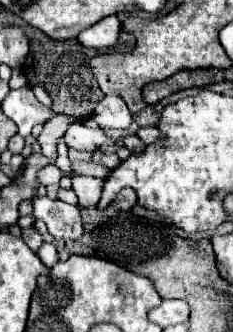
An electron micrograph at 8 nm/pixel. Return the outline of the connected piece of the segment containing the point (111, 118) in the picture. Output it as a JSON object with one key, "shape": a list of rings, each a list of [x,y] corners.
{"shape":[[[109,95],[95,107],[93,121],[103,129],[127,129],[131,125],[131,113],[121,97]]]}

